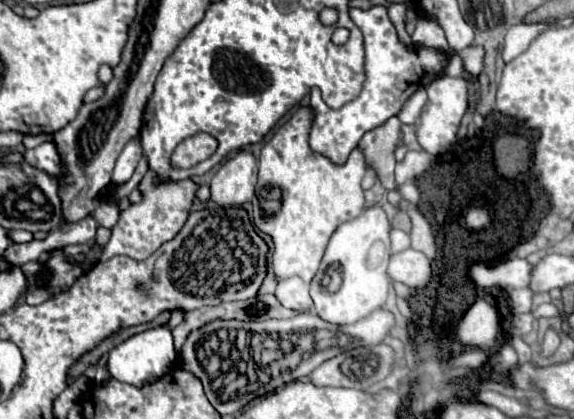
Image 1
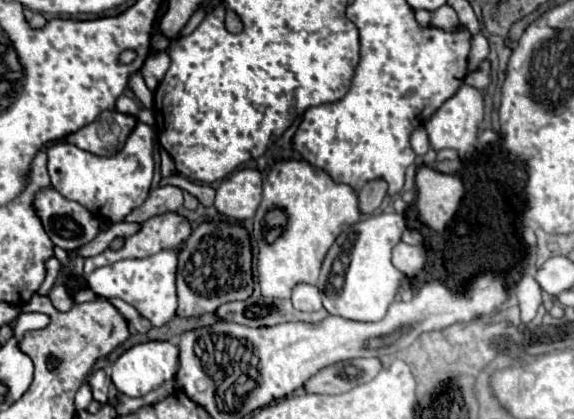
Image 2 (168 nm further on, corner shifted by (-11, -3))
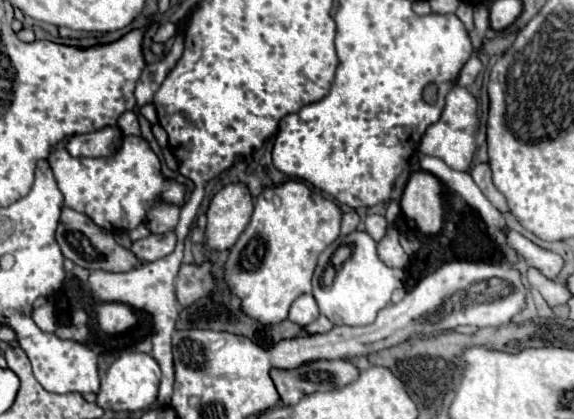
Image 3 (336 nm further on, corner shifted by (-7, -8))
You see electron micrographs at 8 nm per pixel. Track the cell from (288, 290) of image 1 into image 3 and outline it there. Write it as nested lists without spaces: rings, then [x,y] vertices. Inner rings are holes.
[[[313,294],[299,296],[295,300],[295,304],[291,304],[291,308],[289,308],[289,320],[295,322],[297,326],[305,326],[305,324],[313,322],[317,316],[319,316],[319,308],[317,308]]]

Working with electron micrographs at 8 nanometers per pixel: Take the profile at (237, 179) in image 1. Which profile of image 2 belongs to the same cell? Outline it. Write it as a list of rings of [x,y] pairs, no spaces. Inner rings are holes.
[[[239,169],[229,175],[217,189],[215,209],[235,221],[251,219],[261,203],[261,173]]]

